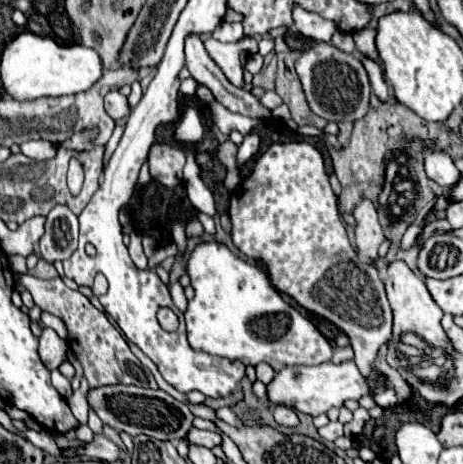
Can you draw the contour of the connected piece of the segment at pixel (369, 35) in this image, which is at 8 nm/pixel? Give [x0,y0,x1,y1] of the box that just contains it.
[353,27,379,61]

